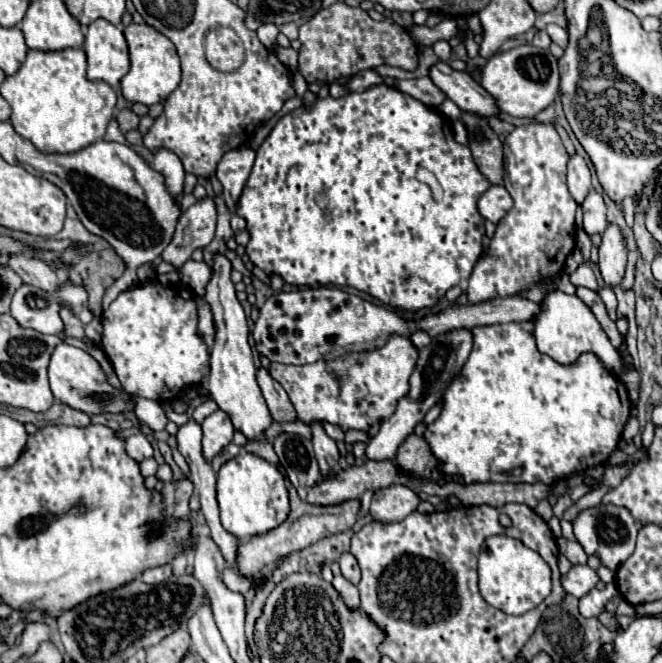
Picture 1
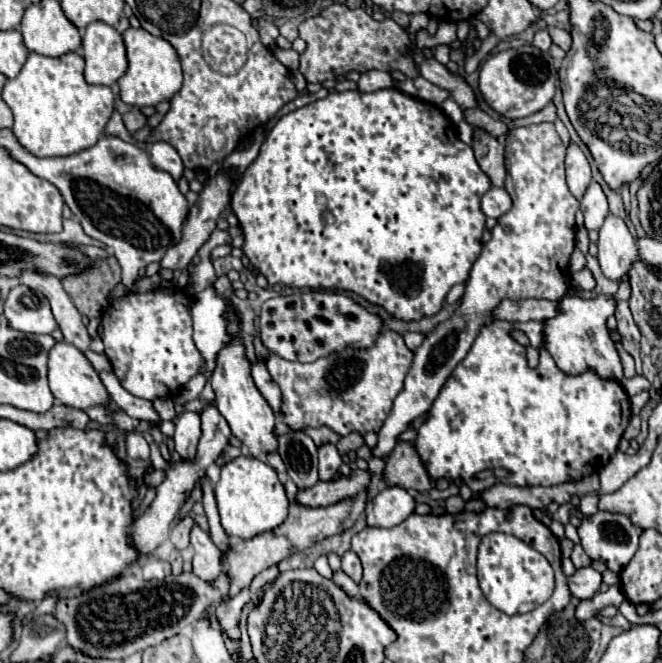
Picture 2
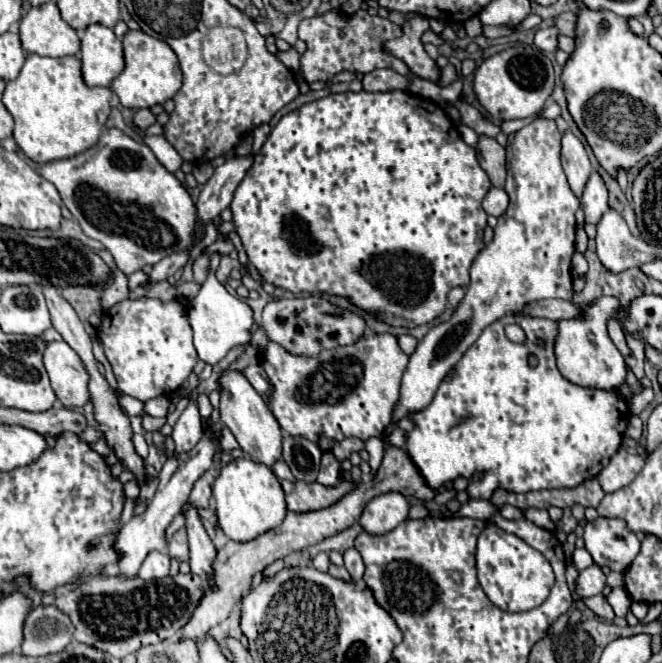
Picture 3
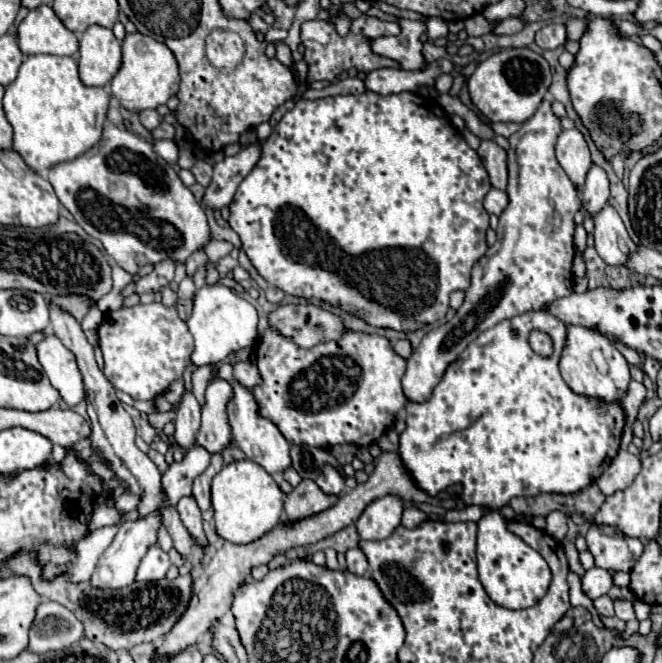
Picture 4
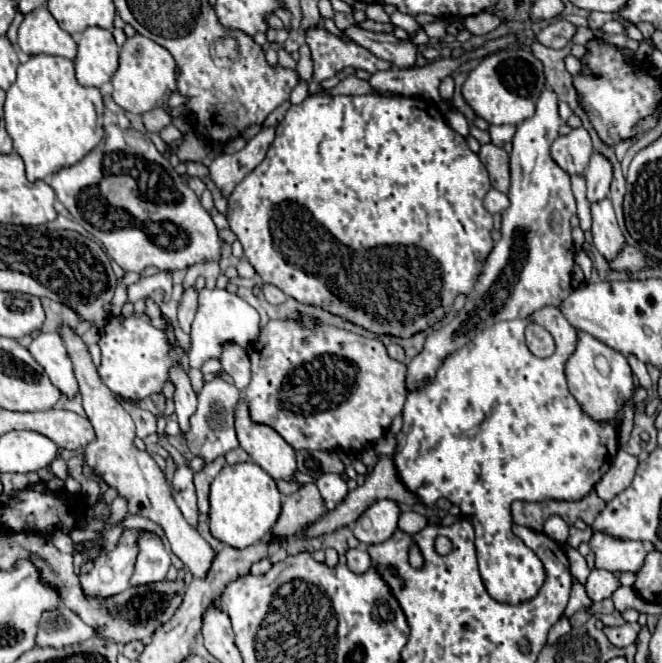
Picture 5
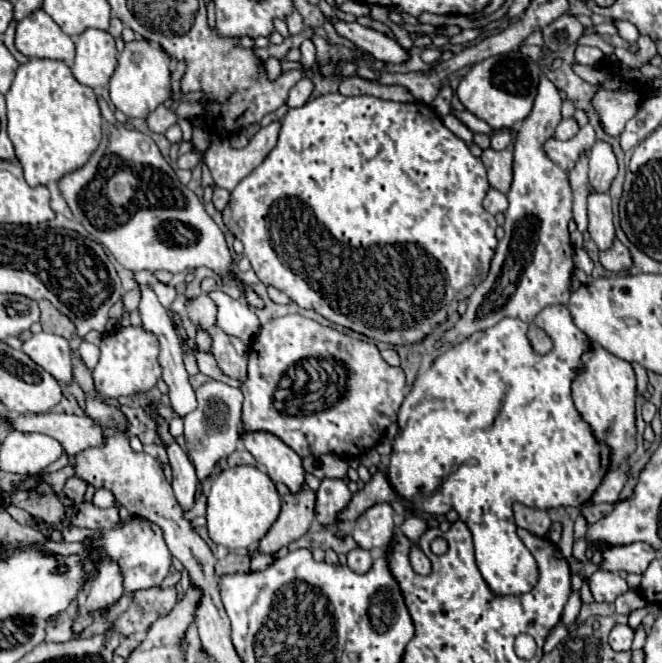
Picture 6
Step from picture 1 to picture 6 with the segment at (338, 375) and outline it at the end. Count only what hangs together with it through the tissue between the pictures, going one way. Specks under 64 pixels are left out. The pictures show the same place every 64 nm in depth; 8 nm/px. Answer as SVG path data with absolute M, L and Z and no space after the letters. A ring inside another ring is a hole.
M284 316L266 322L248 358L248 380L242 384L244 430L272 432L302 458L310 454L338 454L350 458L368 452L384 438L386 428L396 420L404 400L404 370L390 366L380 356L374 342L356 340L304 316Z

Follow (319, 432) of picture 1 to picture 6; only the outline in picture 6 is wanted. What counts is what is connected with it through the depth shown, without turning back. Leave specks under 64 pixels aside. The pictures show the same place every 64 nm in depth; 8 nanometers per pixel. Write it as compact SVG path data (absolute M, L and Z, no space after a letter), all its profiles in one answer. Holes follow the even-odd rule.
M324 478L318 488L316 498L316 518L324 526L334 526L334 520L340 510L346 508L346 504L352 498L352 492L348 490L346 482L338 478Z

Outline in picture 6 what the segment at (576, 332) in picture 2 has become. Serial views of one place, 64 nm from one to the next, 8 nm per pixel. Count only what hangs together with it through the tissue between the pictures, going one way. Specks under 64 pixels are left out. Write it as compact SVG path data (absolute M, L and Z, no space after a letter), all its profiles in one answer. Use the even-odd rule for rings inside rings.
M592 344L588 352L580 358L582 368L572 380L572 398L582 414L582 418L592 426L598 440L612 448L612 464L616 468L624 458L628 458L636 448L636 428L634 428L634 398L636 398L636 376L628 362L608 354L602 346Z

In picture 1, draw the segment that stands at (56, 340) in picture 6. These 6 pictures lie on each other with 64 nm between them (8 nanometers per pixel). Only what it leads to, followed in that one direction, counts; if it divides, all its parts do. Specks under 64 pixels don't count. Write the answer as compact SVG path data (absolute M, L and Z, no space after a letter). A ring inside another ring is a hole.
M58 344L50 368L48 368L48 378L50 378L50 388L56 400L72 406L74 410L86 412L88 416L102 416L102 414L126 414L134 410L134 398L126 390L118 390L110 386L106 374L102 372L100 364L82 348L76 348L72 344Z

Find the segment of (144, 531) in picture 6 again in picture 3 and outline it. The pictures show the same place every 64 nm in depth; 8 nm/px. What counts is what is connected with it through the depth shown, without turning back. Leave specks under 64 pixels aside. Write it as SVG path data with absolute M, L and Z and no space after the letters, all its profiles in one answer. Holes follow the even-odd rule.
M150 552L140 566L140 578L159 580L169 575L171 560L160 552Z

